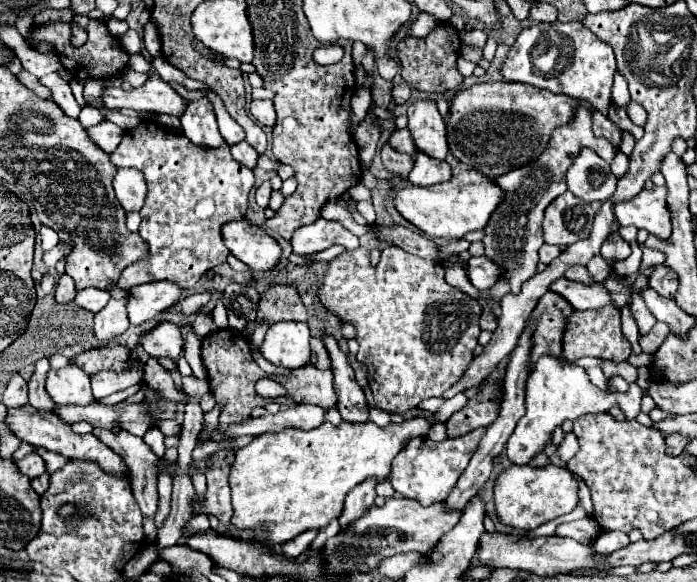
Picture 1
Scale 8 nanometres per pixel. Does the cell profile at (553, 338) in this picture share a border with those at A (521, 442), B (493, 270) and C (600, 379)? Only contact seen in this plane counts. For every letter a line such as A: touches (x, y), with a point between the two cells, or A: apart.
A: touches (548, 354)
B: apart
C: apart

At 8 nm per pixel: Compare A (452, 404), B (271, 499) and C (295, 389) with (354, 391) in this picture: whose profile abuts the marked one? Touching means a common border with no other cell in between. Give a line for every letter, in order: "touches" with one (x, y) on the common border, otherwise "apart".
A: apart
B: touches (355, 422)
C: touches (333, 386)

